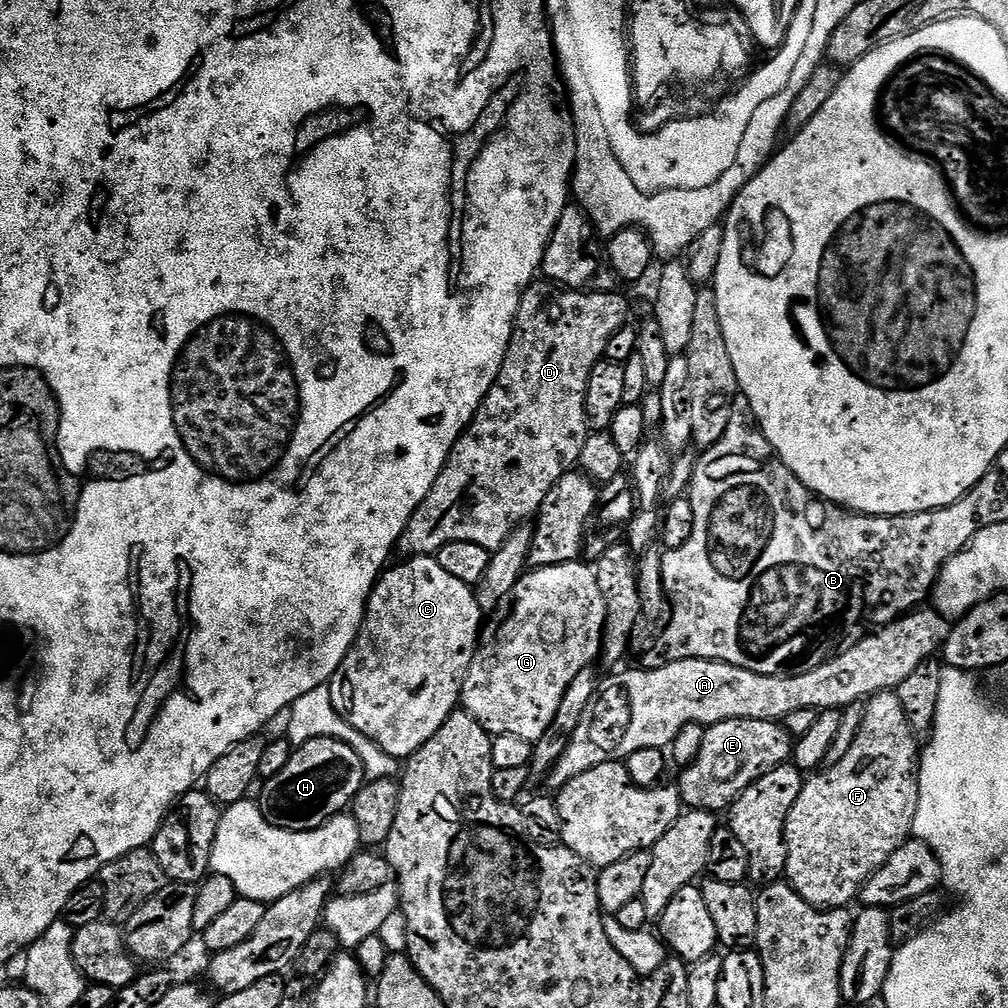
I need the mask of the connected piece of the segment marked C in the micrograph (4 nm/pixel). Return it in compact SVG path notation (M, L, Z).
M414 556L405 559L403 562L405 564L393 563L387 570L381 572L380 578L373 586L368 599L368 609L364 615L358 638L328 684L330 694L333 696L334 709L341 715L342 719L355 730L361 731L366 738L372 739L386 754L397 758L412 756L427 740L434 738L434 734L438 734L442 722L446 722L446 718L450 718L450 714L457 711L464 679L470 670L470 662L475 658L477 647L482 640L482 637L480 637L482 613L476 601L476 593L469 585L458 582L458 578L454 578L447 570L442 570L442 566L436 561L435 556Z

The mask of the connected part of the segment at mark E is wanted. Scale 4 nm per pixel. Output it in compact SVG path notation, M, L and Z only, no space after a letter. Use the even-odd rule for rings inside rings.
M723 720L717 724L709 724L704 729L702 738L702 750L698 750L698 758L683 769L684 772L678 781L680 799L683 807L698 812L710 812L720 814L720 811L731 809L735 802L745 790L762 774L770 774L778 766L789 763L792 758L793 736L788 733L783 723L775 720Z

